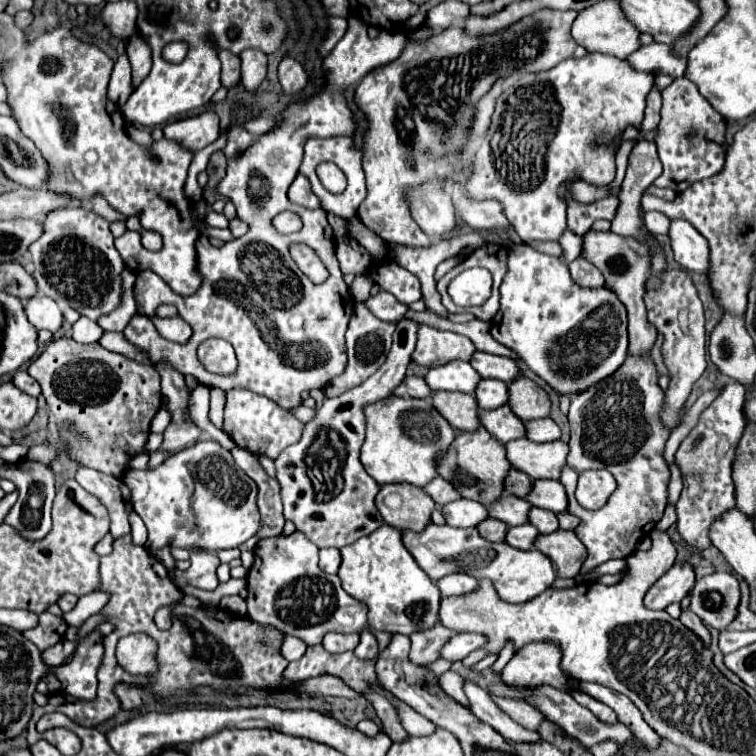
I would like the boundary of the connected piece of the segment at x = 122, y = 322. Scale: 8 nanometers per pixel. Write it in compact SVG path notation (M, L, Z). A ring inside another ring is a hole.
M126 266L122 270L120 278L122 278L122 300L120 300L120 306L116 310L112 310L110 314L106 314L104 318L96 320L96 324L102 330L122 332L126 328L126 322L134 316L134 310L136 310L136 302L134 302L134 270L130 270Z

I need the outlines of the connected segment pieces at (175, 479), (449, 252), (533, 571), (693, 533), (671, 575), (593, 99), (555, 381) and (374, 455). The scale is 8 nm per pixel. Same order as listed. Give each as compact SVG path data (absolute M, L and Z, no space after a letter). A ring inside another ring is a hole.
M202 440L166 458L156 470L128 470L124 484L132 490L134 512L148 528L150 554L164 546L206 552L238 548L260 528L256 482L236 466L230 450L214 440Z
M472 232L472 234L464 234L456 240L442 240L438 242L438 246L430 246L430 248L404 248L404 246L392 246L390 248L390 258L396 258L396 264L400 264L402 268L410 270L412 274L418 276L420 284L422 284L422 296L424 302L428 306L430 312L438 314L438 316L448 316L448 310L442 306L440 302L440 294L436 292L436 282L434 282L434 270L436 266L458 254L460 248L464 246L482 246L486 242L484 234L480 232Z
M430 524L422 532L404 532L404 546L414 556L418 566L436 582L438 578L452 574L454 570L466 570L466 574L474 574L474 578L490 578L506 602L526 602L546 588L552 586L556 580L554 564L548 556L540 550L514 550L510 544L496 544L484 540L478 530L462 530Z
M734 382L728 384L722 394L700 414L698 424L690 430L686 440L680 444L680 450L676 452L676 462L680 464L684 478L684 490L676 504L678 532L688 544L696 546L698 550L710 546L708 528L714 518L736 506L732 462L744 428L744 388L742 384Z
M676 562L662 574L646 592L644 606L650 610L664 610L672 602L680 602L694 586L694 568L690 562Z
M586 54L582 58L568 58L564 62L560 62L556 68L546 70L546 72L538 72L538 74L524 74L520 76L496 102L496 110L492 116L492 124L488 128L488 134L482 142L482 146L476 152L474 158L474 170L470 180L466 182L468 194L472 200L486 200L486 198L496 198L502 202L504 206L504 214L510 222L518 222L518 236L524 242L532 242L532 240L558 240L562 236L562 232L566 230L566 202L560 198L558 188L562 182L566 180L584 180L588 184L594 186L608 186L614 180L614 156L618 150L616 144L616 136L620 136L628 126L634 126L640 130L642 118L644 118L644 108L646 108L646 96L652 90L654 84L654 74L648 72L638 72L634 70L626 60L618 60L614 56L606 56L606 54Z
M518 244L512 248L510 252L510 260L508 260L508 274L506 278L502 280L500 284L500 310L496 314L496 318L490 322L490 334L504 346L508 346L510 350L518 352L518 356L540 376L544 378L558 394L574 394L574 390L584 390L586 386L592 386L594 382L610 376L614 370L618 370L618 366L622 366L622 362L626 360L626 350L628 350L628 332L626 332L626 308L622 306L622 302L618 302L618 296L614 296L614 292L606 290L606 288L598 288L598 290L592 290L592 288L580 288L572 278L570 278L570 272L568 272L568 266L562 262L562 260L556 260L554 256L548 256L548 254L542 254L542 252L536 252L534 248L526 246L526 244Z
M390 396L382 402L366 406L366 442L362 446L362 464L366 472L378 482L410 482L426 486L438 476L436 458L448 450L458 432L444 420L444 416L428 400Z

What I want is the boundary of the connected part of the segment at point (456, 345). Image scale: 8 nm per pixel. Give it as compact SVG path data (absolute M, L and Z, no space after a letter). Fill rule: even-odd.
M418 324L418 342L412 352L412 360L418 366L438 368L456 358L468 362L472 354L474 344L470 338L456 332L444 332L426 324Z

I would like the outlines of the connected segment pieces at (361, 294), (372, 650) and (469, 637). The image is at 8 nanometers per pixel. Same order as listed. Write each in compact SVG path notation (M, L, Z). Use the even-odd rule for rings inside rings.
M356 276L350 286L350 294L356 302L362 302L370 296L370 288L372 288L372 280L368 276Z
M362 630L360 644L356 646L354 654L358 654L358 658L362 660L370 660L370 658L376 658L376 652L378 652L378 644L376 644L374 634L370 634L368 630Z
M458 634L458 636L454 636L444 648L442 648L442 658L446 658L446 660L452 660L452 662L456 662L456 660L462 660L462 658L466 658L470 652L474 652L474 650L478 650L478 648L482 648L484 644L486 644L486 636L484 634Z

